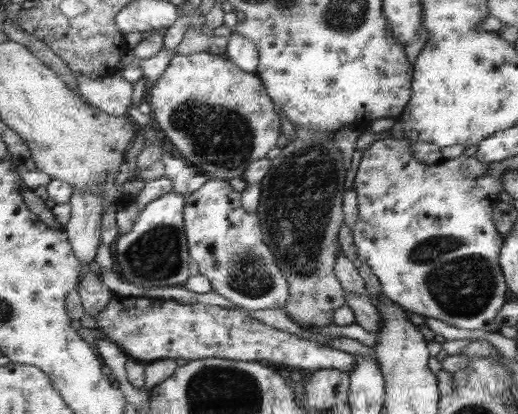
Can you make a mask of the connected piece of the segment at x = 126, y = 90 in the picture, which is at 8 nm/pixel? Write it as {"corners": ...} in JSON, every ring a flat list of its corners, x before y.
{"corners":[[121,73,97,79,76,76,76,81,88,105,116,118,128,116,133,84,125,81]]}

